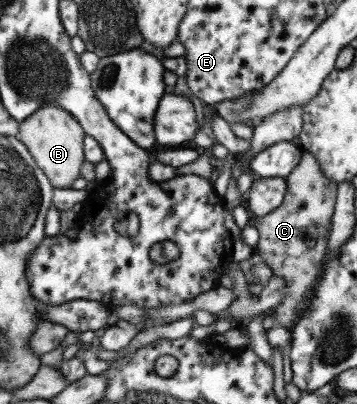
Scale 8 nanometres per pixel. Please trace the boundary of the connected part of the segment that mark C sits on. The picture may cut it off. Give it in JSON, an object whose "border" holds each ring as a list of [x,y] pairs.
{"border":[[[309,152],[301,154],[295,168],[284,179],[287,190],[281,204],[268,215],[252,218],[251,225],[259,236],[253,247],[255,260],[263,261],[271,269],[273,277],[281,277],[285,281],[285,296],[272,312],[275,324],[287,329],[293,328],[295,309],[321,269],[327,248],[325,239],[331,229],[336,185],[321,174],[317,160]]]}

